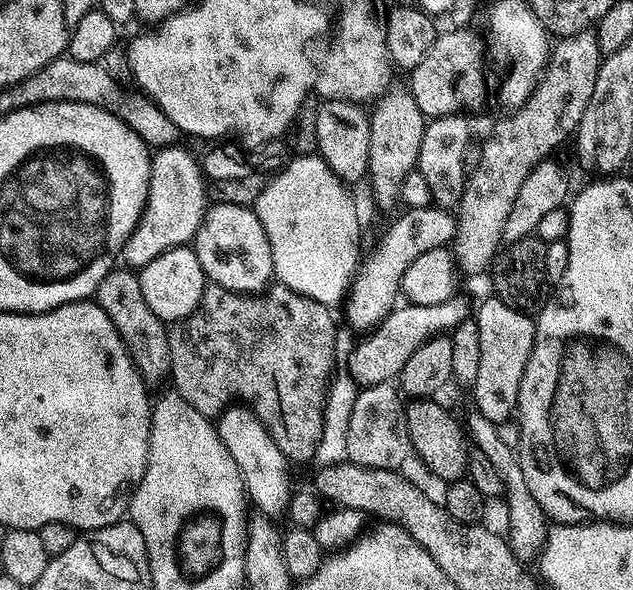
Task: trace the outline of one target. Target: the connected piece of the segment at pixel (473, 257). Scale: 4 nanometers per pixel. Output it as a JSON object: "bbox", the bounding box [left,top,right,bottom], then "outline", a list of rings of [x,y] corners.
{"bbox":[454,29,604,275],"outline":[[[587,29],[568,35],[553,44],[546,60],[546,66],[540,78],[533,84],[530,95],[526,100],[513,108],[514,115],[506,115],[490,131],[490,136],[480,143],[478,156],[480,165],[476,165],[467,174],[466,188],[462,200],[456,208],[456,222],[454,225],[454,252],[455,268],[462,274],[478,275],[491,268],[495,255],[503,246],[504,221],[508,221],[508,212],[516,201],[516,193],[520,193],[520,185],[524,185],[528,173],[536,169],[536,165],[543,159],[549,158],[565,141],[575,134],[580,125],[580,119],[591,100],[592,89],[595,88],[596,73],[604,58],[604,53],[598,44],[598,36],[593,30]]]}

